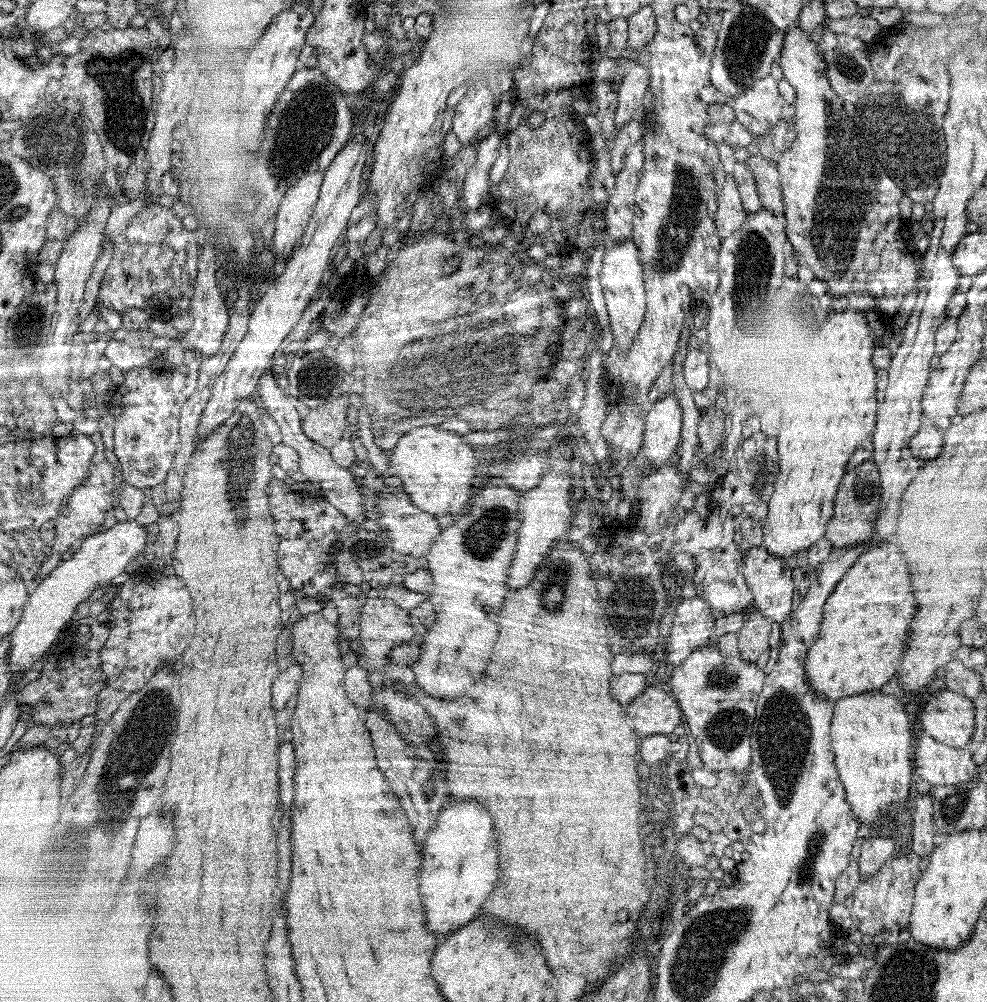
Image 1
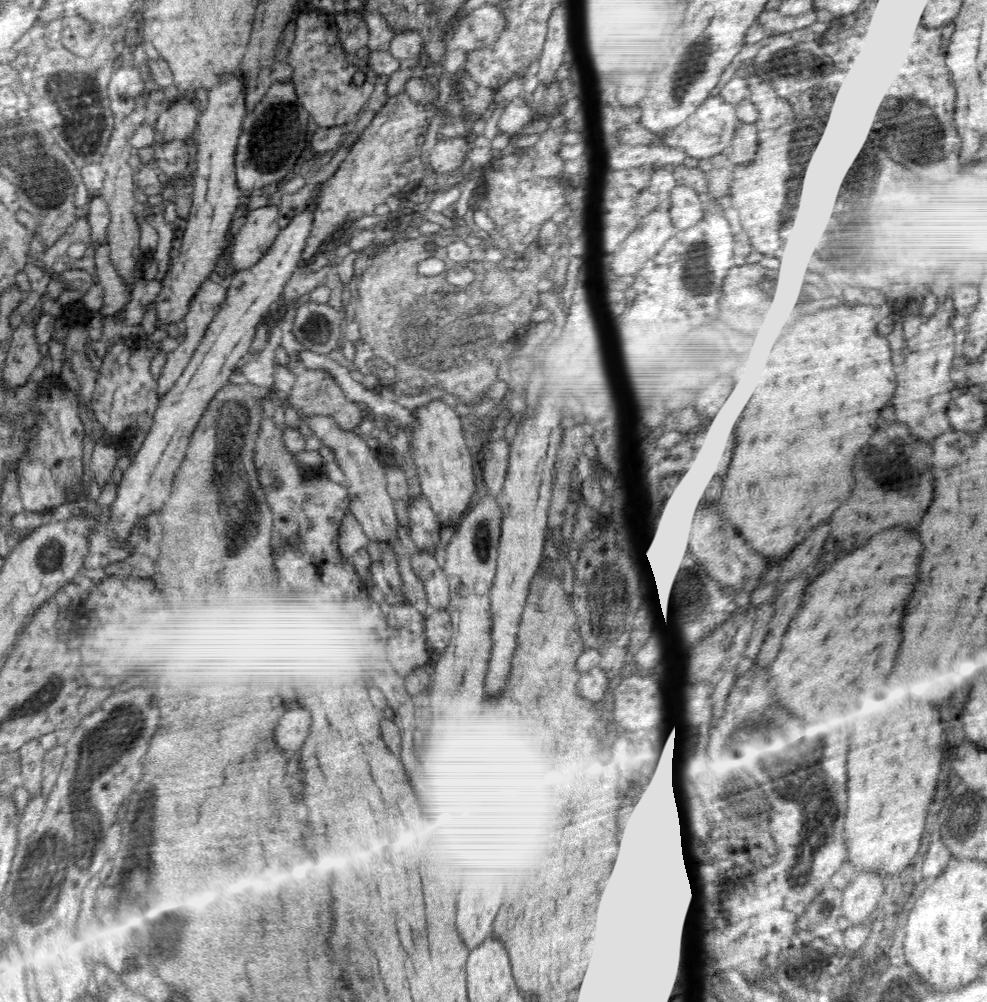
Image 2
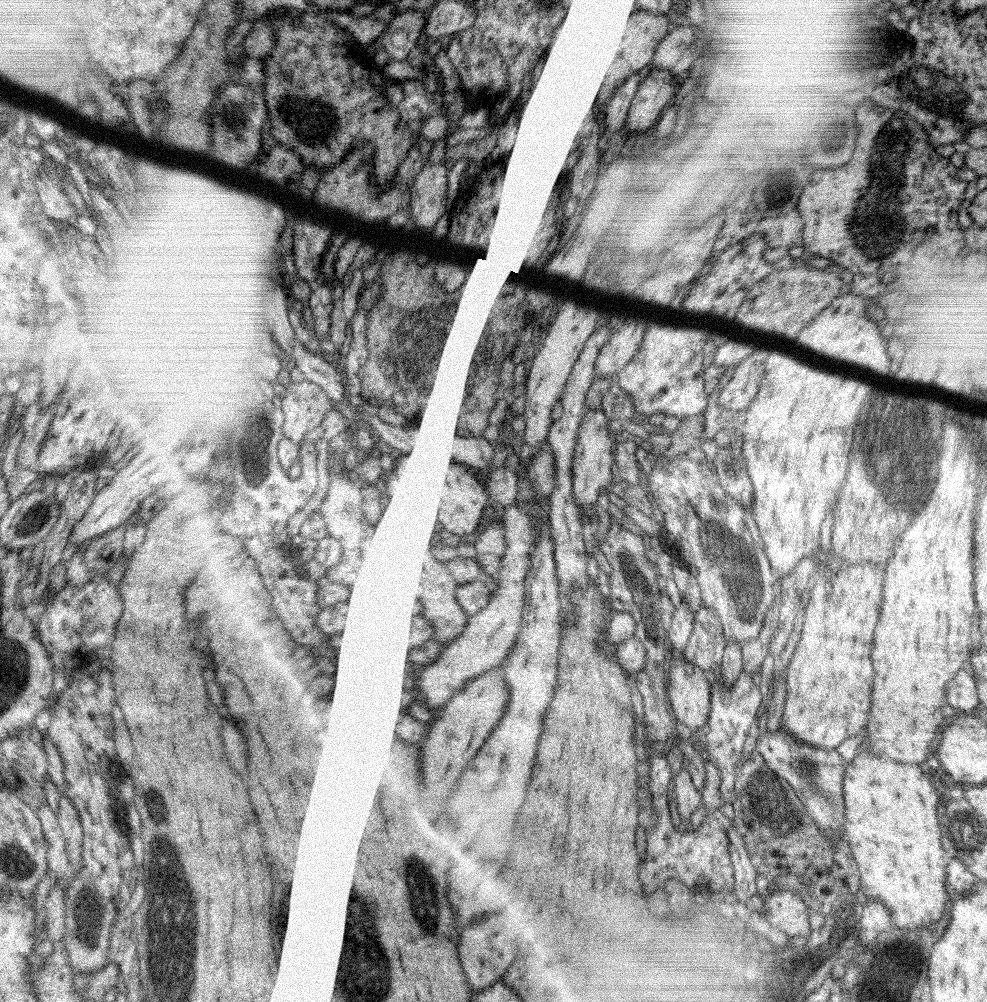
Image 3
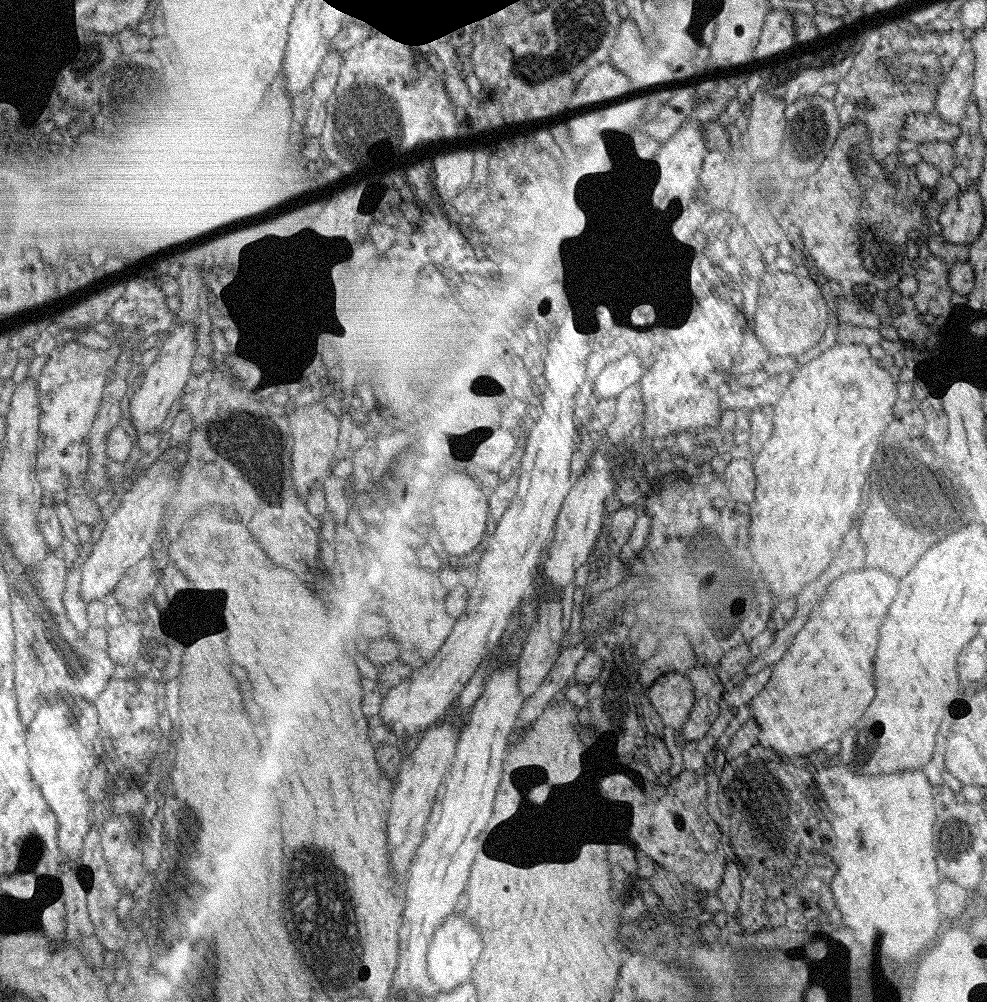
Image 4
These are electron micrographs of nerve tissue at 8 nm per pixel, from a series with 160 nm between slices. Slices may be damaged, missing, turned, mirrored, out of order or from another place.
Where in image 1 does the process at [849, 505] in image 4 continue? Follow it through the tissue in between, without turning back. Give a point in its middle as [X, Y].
[829, 403]

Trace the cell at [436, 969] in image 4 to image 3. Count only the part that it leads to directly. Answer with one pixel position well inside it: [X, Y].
[486, 948]

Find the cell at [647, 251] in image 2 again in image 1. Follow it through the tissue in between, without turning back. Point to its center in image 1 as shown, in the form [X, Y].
[731, 209]

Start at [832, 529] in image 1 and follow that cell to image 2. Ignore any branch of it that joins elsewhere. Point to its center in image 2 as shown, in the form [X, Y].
[894, 490]

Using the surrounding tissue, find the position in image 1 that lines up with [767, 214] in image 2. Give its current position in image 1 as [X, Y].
[807, 233]

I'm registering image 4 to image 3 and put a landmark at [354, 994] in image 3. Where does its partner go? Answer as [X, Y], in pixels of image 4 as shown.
[321, 978]

